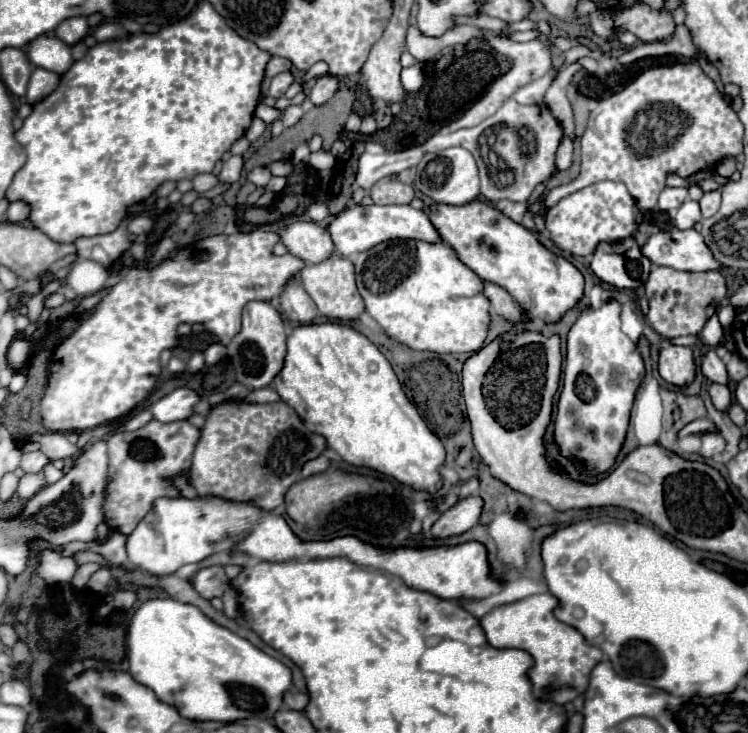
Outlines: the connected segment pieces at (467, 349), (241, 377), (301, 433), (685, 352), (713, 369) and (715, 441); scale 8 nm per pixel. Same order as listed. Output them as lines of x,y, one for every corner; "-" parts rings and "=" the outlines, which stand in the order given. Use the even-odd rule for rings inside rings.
388,240
354,258
358,292
366,302
366,312
386,330
386,334
412,350
440,354
472,354
484,346
490,330
490,300
484,296
484,282
456,256
450,244
424,244
420,240
=
250,302
244,308
242,330
228,344
228,358
234,366
236,382
248,390
266,388
282,372
286,356
286,326
272,302
=
282,400
272,404
248,404
248,402
222,402
214,406
202,428
200,442
194,450
192,462
192,484
200,498
216,496
232,502
252,502
260,510
274,510
284,502
284,492
298,480
302,480
300,470
304,462
316,458
326,448
326,442
320,434
310,434
300,416
=
676,344
662,346
658,356
658,374
662,380
678,388
686,388
688,384
692,384
696,376
696,362
692,348
=
710,350
710,352
702,358
702,372
704,372
704,376
706,376
708,380
712,380
712,382
716,382
716,384
724,384
724,386
730,384
730,382
728,382
728,374
726,374
726,366
724,366
724,362
716,356
714,350
=
704,434
702,436
702,448
700,448
700,454
710,458
710,456
716,456
716,454
722,454
726,448
726,440
722,438
722,434

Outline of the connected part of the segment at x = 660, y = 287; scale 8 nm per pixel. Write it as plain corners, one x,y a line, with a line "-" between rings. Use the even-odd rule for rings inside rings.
654,266
644,284
644,292
650,306
646,314
650,328
664,338
676,338
698,334
704,328
718,304
726,298
726,282
720,272
678,272
674,268

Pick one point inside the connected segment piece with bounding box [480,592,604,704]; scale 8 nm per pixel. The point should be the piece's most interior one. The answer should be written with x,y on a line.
563,661

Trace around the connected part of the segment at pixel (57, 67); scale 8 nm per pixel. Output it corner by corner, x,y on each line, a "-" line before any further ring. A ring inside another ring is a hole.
38,36
28,46
28,58
34,66
40,66
44,70
64,74
72,66
72,54
70,46
58,40
56,36

